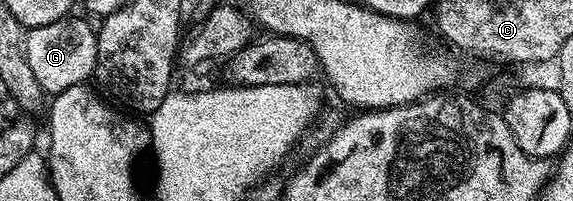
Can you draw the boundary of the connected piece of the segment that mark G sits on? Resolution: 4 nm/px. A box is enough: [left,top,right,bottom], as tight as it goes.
[23,17,97,93]

